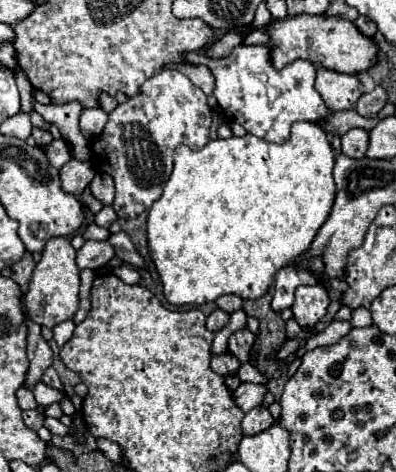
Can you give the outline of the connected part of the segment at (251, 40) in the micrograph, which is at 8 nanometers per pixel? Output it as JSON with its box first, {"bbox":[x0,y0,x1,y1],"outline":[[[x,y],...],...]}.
{"bbox":[243,26,271,44],"outline":[[[269,26],[261,28],[261,30],[253,30],[249,36],[245,36],[243,44],[265,44],[267,40],[271,40],[269,36]]]}

